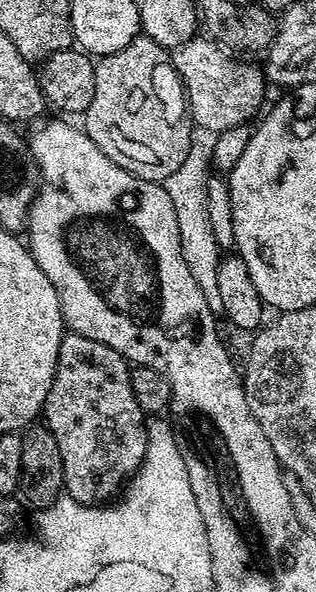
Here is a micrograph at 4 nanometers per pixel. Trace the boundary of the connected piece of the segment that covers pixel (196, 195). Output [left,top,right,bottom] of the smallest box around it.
[163,130,225,318]

